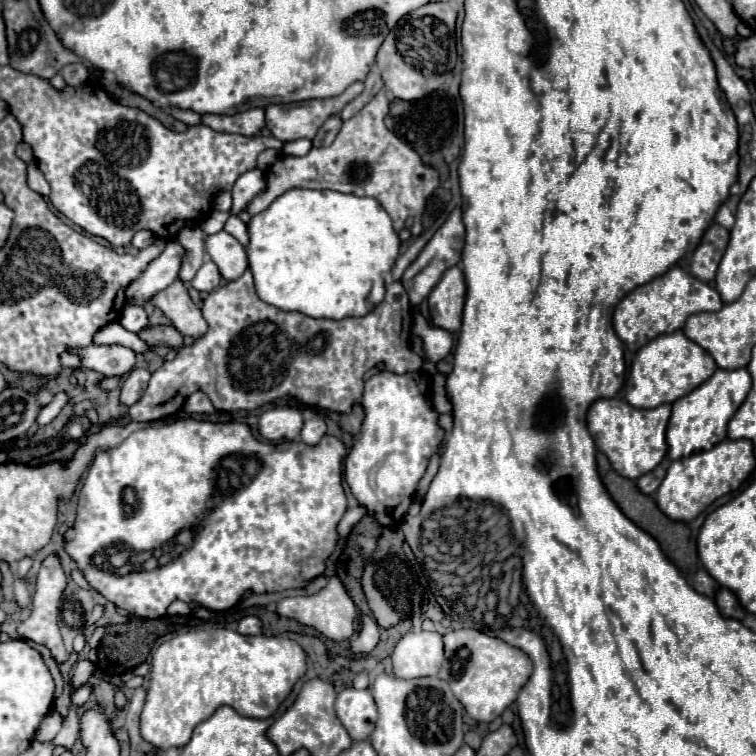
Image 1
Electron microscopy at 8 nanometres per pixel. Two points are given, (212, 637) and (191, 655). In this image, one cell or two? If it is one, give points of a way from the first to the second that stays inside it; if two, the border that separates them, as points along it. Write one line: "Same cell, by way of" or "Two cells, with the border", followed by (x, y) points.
Same cell, by way of (197, 640)

